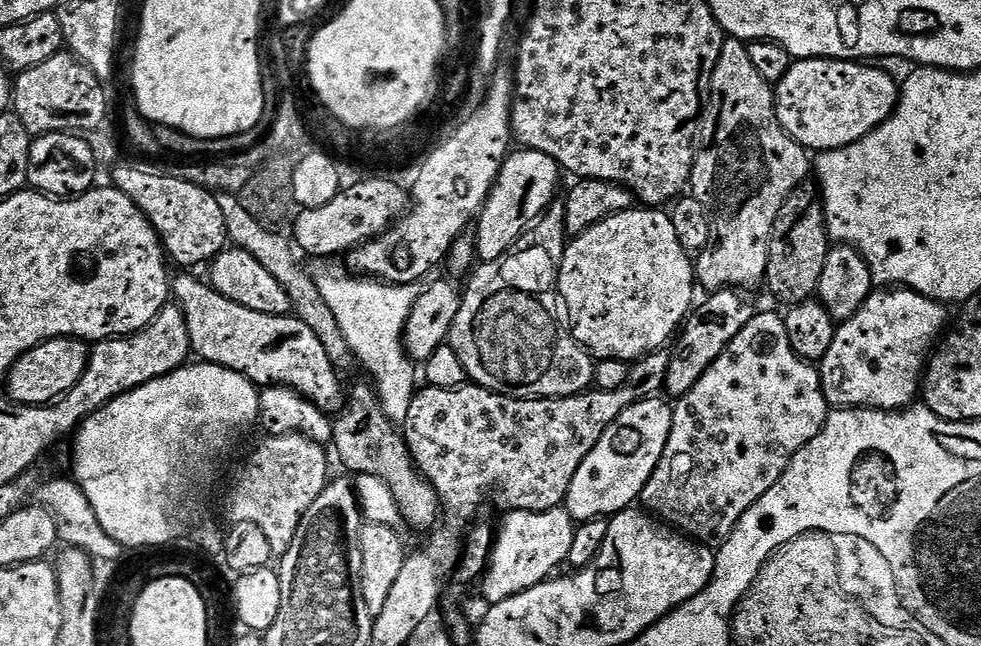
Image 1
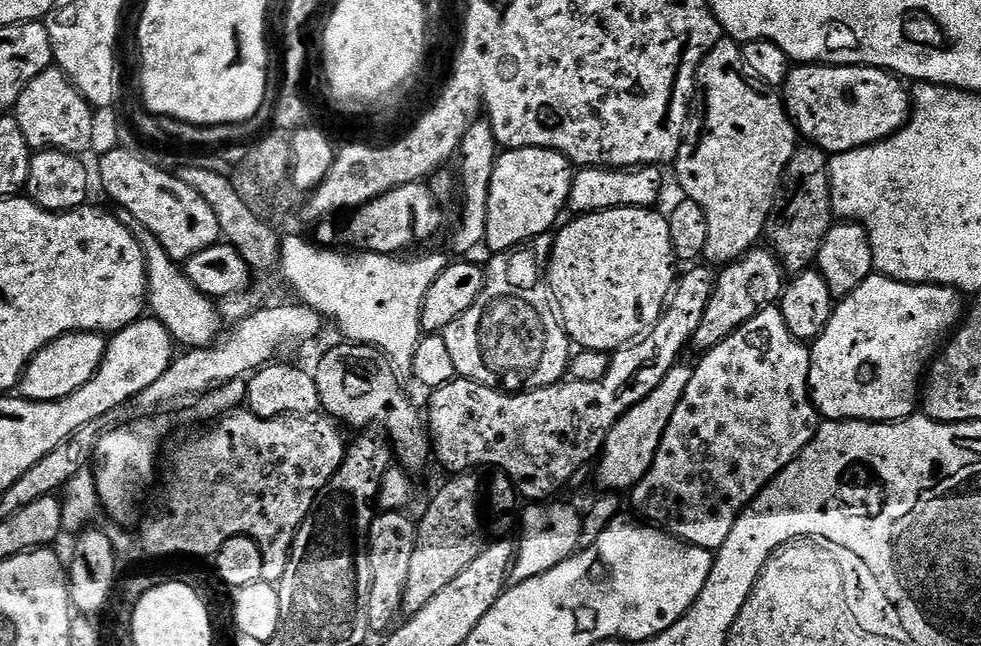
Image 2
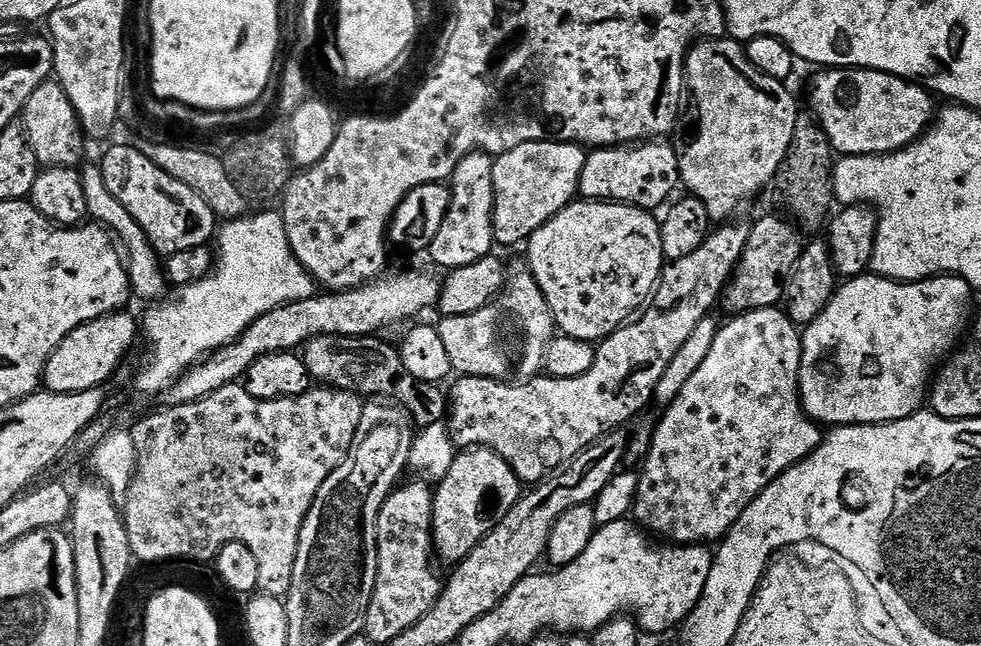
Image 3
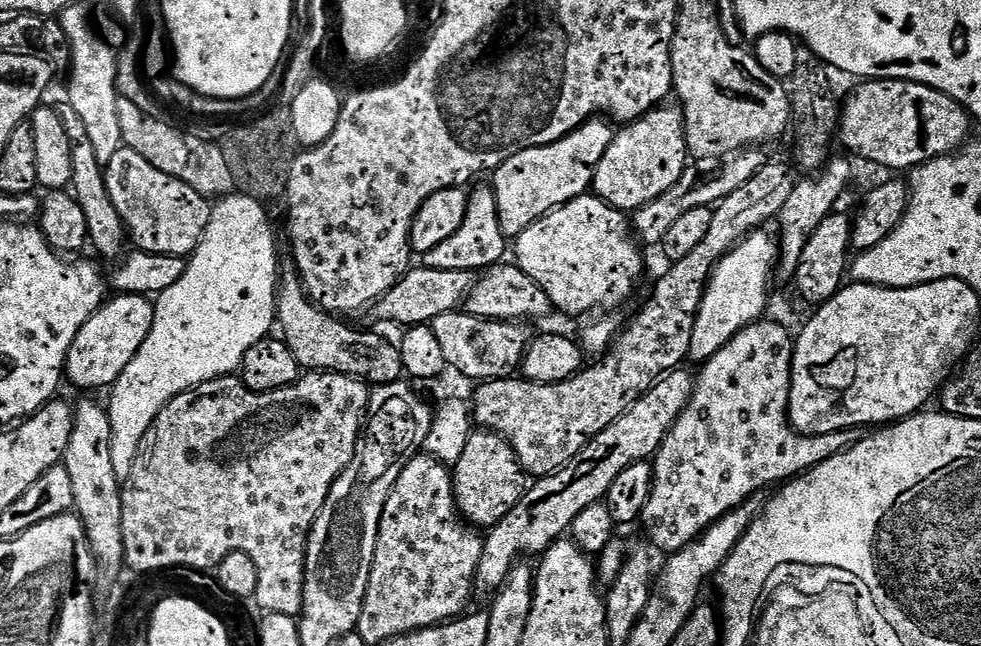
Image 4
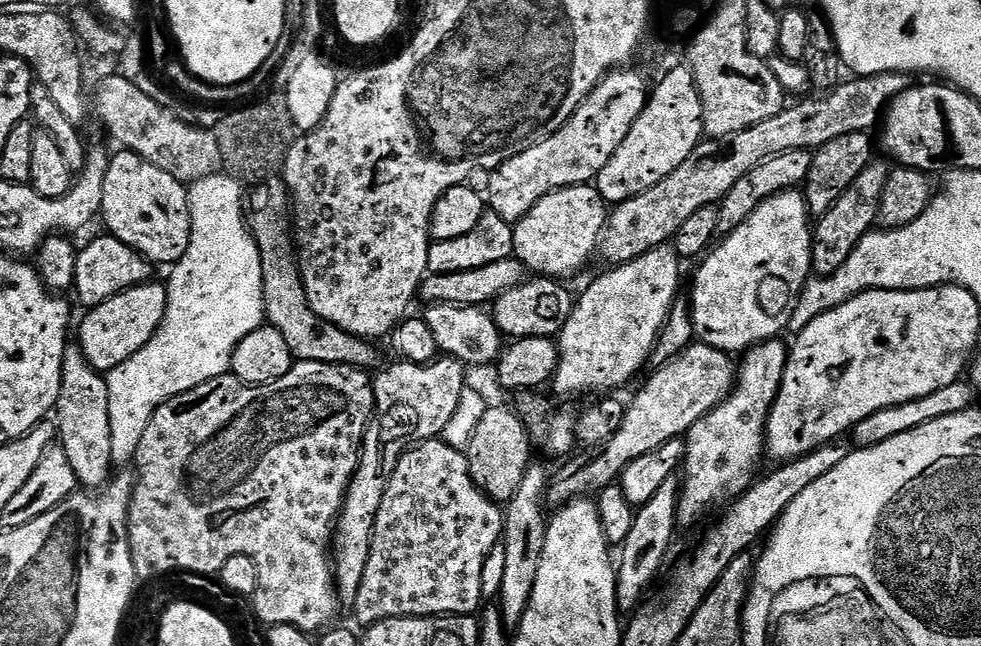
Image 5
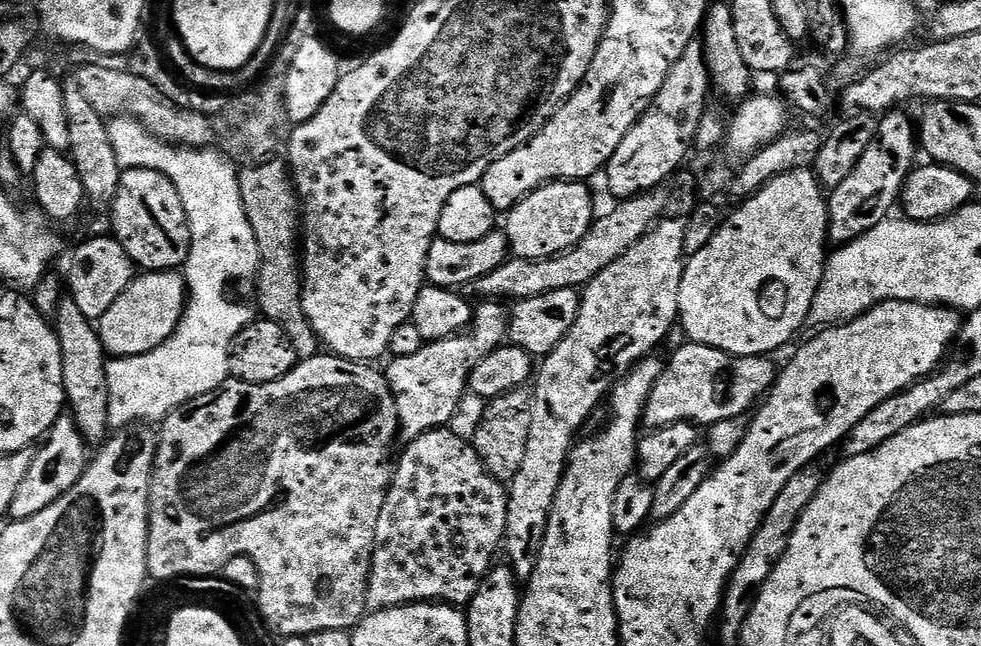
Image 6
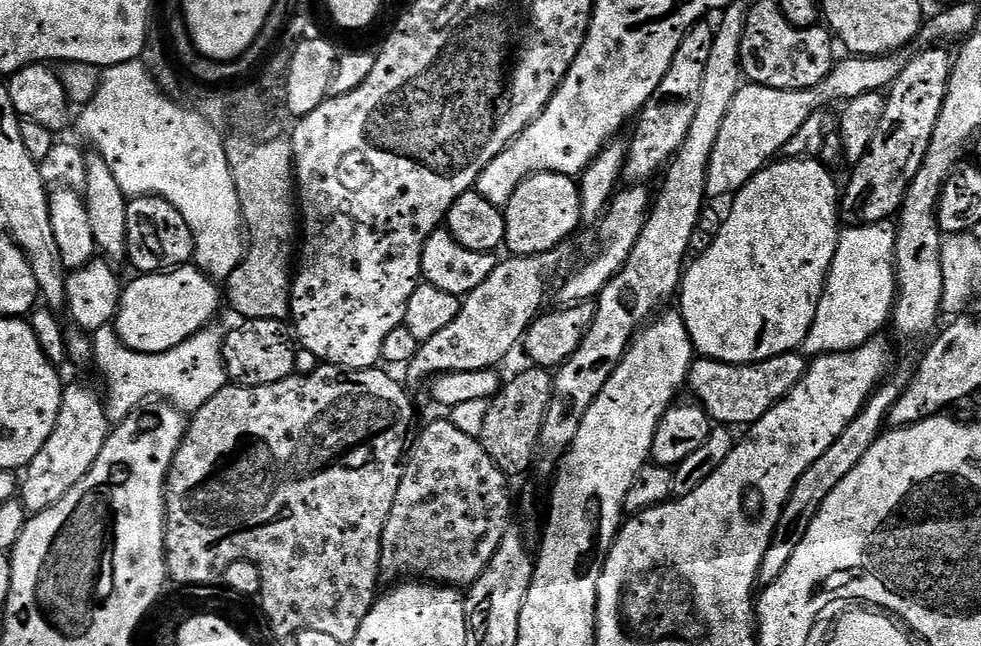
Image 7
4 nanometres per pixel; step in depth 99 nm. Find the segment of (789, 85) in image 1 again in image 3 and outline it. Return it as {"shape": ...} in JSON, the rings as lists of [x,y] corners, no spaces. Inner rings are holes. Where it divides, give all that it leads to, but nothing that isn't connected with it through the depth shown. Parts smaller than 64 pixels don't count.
{"shape":[[[830,68],[812,84],[812,108],[830,138],[833,153],[885,156],[912,144],[928,131],[933,119],[933,93],[919,83],[873,68]]]}

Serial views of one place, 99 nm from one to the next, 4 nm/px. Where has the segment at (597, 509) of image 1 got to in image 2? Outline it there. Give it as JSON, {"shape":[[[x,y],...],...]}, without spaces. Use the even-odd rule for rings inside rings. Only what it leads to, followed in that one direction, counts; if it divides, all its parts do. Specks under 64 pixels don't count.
{"shape":[[[677,362],[662,378],[658,390],[654,390],[641,404],[634,406],[610,430],[604,443],[604,450],[598,457],[600,464],[600,484],[604,490],[620,490],[635,488],[639,480],[650,470],[654,458],[658,454],[658,446],[662,442],[662,434],[674,414],[678,410],[678,402],[682,402],[682,394],[686,394],[686,386],[690,386],[692,368]]]}

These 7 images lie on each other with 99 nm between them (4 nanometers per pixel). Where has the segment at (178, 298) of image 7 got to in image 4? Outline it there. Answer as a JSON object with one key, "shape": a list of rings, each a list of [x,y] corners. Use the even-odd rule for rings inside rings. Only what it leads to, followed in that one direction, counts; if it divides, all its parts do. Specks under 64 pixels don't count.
{"shape":[[[116,294],[113,297],[113,300],[111,297],[101,304],[98,311],[85,322],[70,346],[64,371],[67,383],[72,383],[76,388],[111,389],[122,370],[130,366],[134,354],[138,354],[142,342],[146,342],[150,326],[154,326],[156,306],[148,296]]]}

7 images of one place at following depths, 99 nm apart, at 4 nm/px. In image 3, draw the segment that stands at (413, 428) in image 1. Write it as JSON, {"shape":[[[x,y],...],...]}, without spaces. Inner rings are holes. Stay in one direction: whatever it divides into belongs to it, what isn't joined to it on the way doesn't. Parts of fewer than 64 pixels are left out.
{"shape":[[[724,222],[713,227],[706,242],[702,242],[702,246],[698,246],[694,254],[673,260],[665,267],[660,274],[660,283],[651,297],[651,307],[595,345],[594,366],[586,370],[586,374],[578,374],[578,378],[554,378],[541,374],[527,382],[460,376],[452,392],[450,388],[450,407],[446,417],[448,433],[457,449],[477,446],[493,448],[498,454],[502,454],[502,458],[506,458],[506,462],[510,462],[514,474],[521,482],[535,486],[559,472],[576,456],[581,456],[591,444],[596,444],[609,432],[624,426],[631,416],[638,415],[648,403],[653,403],[658,382],[662,382],[666,370],[670,370],[674,354],[678,354],[678,350],[686,346],[698,322],[709,319],[711,312],[708,311],[715,304],[717,307],[742,258],[748,241],[749,225],[736,223]]]}

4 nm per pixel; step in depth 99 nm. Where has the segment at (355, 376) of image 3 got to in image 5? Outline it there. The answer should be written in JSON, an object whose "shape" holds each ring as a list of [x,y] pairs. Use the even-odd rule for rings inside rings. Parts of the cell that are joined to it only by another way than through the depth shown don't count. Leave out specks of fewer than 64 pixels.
{"shape":[[[279,175],[257,183],[252,193],[246,196],[246,219],[248,228],[252,231],[254,242],[260,251],[262,258],[262,286],[264,287],[264,315],[267,323],[286,338],[286,346],[290,346],[293,357],[297,361],[309,360],[310,362],[322,362],[323,364],[349,364],[352,368],[372,370],[372,367],[380,360],[380,352],[377,345],[371,340],[363,340],[360,336],[346,334],[334,322],[326,322],[314,314],[310,302],[306,298],[306,286],[300,273],[300,257],[296,251],[296,237],[294,235],[294,213],[292,211],[292,197],[288,194],[288,187],[284,185]]]}

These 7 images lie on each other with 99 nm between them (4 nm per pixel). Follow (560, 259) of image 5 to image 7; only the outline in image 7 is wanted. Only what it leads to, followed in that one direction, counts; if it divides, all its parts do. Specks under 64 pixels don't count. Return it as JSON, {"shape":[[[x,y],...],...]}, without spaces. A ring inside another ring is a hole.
{"shape":[[[536,172],[528,176],[514,190],[510,202],[504,205],[504,244],[513,256],[537,256],[543,252],[557,249],[562,240],[571,234],[572,230],[582,221],[580,211],[580,185],[571,176],[554,174],[553,172]]]}

